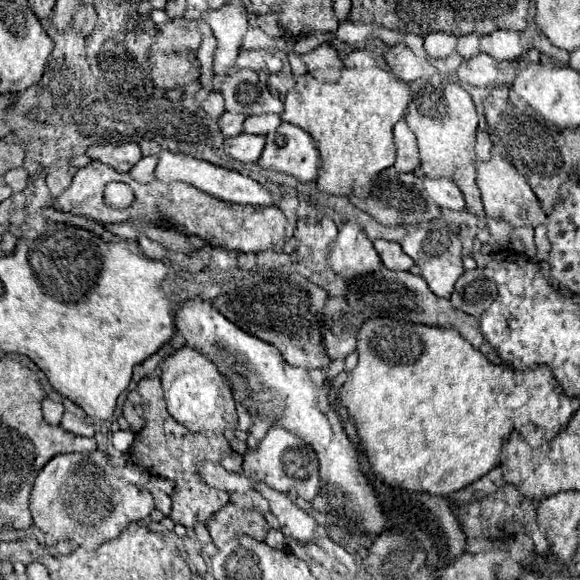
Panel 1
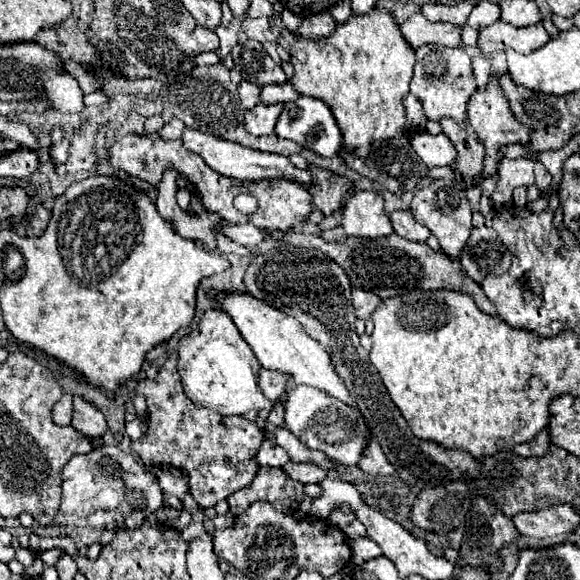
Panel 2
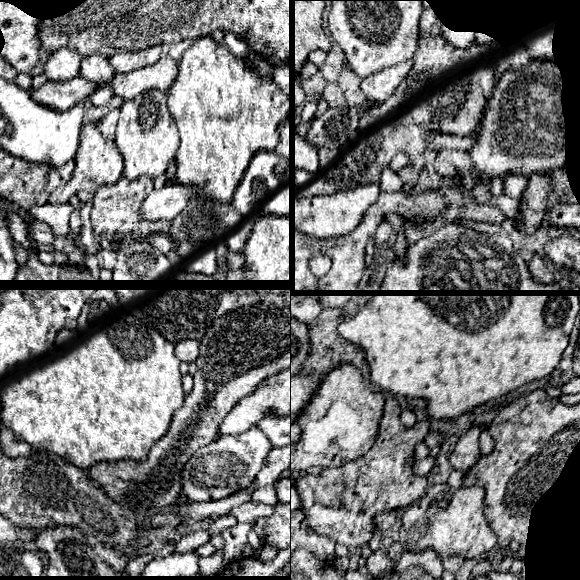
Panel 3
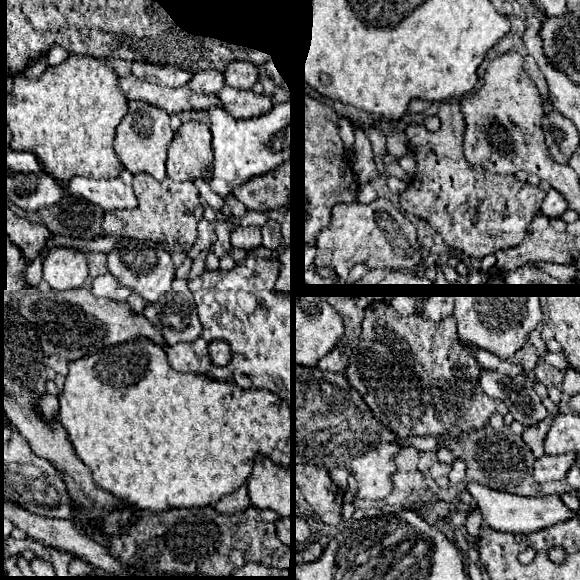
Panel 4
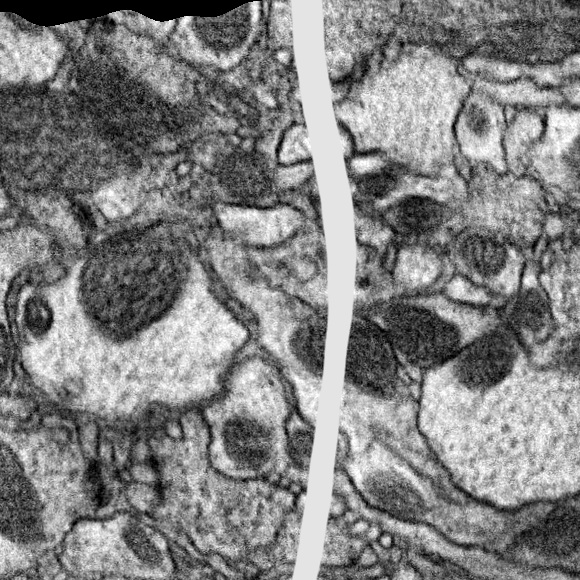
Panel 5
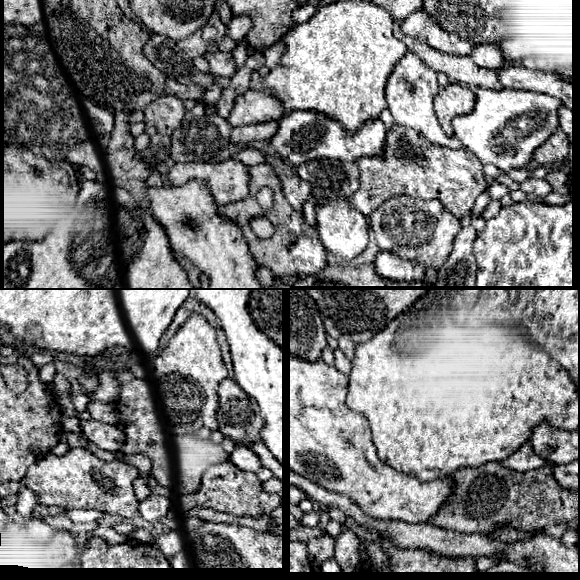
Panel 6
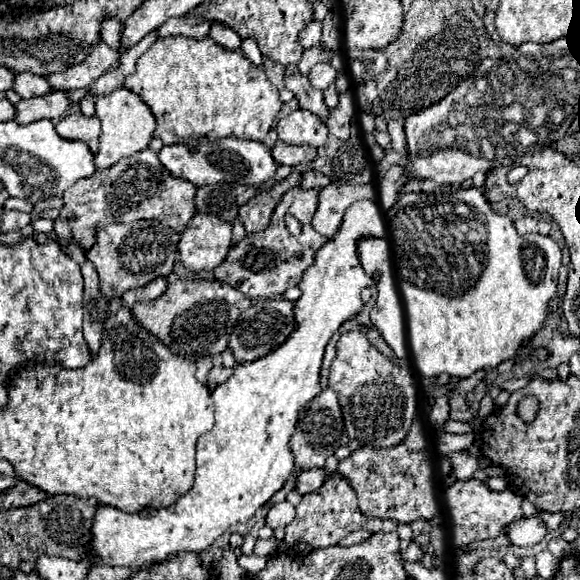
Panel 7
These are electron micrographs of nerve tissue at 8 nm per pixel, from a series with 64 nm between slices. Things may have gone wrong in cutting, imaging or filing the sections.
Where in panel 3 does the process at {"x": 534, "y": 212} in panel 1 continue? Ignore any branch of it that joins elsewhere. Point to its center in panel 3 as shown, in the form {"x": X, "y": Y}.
{"x": 97, "y": 162}

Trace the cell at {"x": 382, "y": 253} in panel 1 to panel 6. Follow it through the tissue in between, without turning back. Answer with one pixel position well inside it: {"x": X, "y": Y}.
{"x": 390, "y": 267}

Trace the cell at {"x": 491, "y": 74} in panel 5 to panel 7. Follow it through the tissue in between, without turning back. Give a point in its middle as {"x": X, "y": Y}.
{"x": 102, "y": 58}

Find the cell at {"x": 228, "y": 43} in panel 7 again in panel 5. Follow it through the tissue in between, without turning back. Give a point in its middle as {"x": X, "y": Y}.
{"x": 373, "y": 65}

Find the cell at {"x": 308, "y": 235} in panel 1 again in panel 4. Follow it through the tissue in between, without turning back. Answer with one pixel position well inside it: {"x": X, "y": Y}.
{"x": 31, "y": 238}

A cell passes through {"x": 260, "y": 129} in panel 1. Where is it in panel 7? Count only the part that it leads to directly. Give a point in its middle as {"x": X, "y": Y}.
{"x": 302, "y": 128}

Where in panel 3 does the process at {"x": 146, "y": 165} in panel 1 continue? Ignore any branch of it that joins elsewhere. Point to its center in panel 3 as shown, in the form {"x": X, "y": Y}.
{"x": 389, "y": 181}

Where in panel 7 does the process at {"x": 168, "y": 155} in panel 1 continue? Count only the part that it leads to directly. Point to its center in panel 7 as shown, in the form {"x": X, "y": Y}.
{"x": 332, "y": 200}

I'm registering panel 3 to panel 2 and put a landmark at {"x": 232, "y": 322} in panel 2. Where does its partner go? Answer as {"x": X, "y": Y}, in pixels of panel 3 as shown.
{"x": 330, "y": 383}

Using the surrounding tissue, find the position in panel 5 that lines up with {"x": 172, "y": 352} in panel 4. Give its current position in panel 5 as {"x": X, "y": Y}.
{"x": 528, "y": 350}

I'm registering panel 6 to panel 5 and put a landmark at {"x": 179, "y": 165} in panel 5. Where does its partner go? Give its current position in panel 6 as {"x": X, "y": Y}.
{"x": 132, "y": 127}

